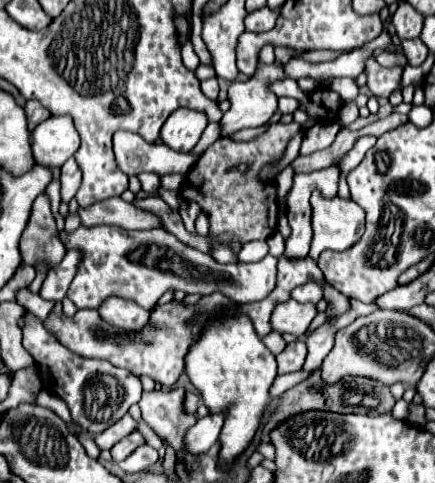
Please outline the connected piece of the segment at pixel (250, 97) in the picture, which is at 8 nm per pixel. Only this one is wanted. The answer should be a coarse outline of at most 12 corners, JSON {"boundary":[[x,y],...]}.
{"boundary":[[257,62],[245,82],[229,86],[231,108],[221,134],[263,126],[277,112],[271,82],[285,78],[281,62]]}

